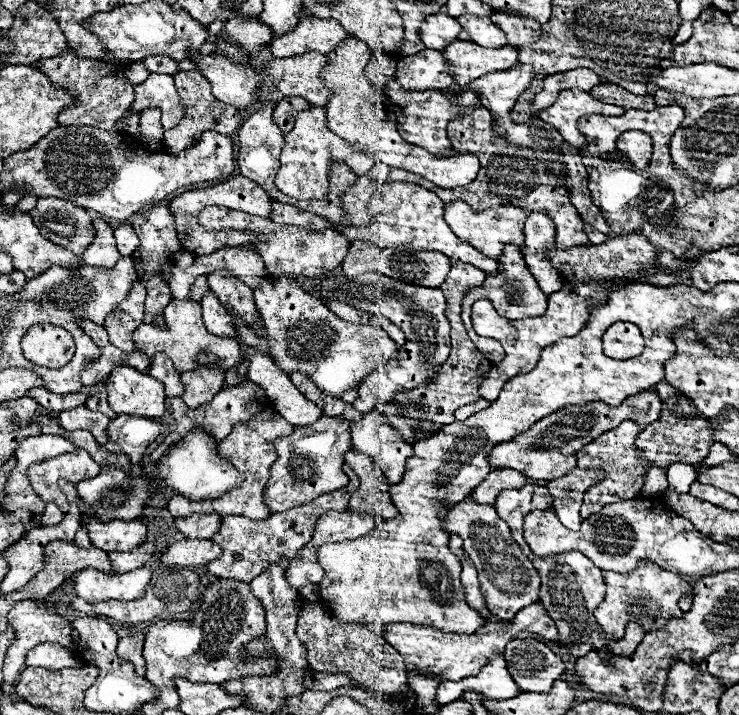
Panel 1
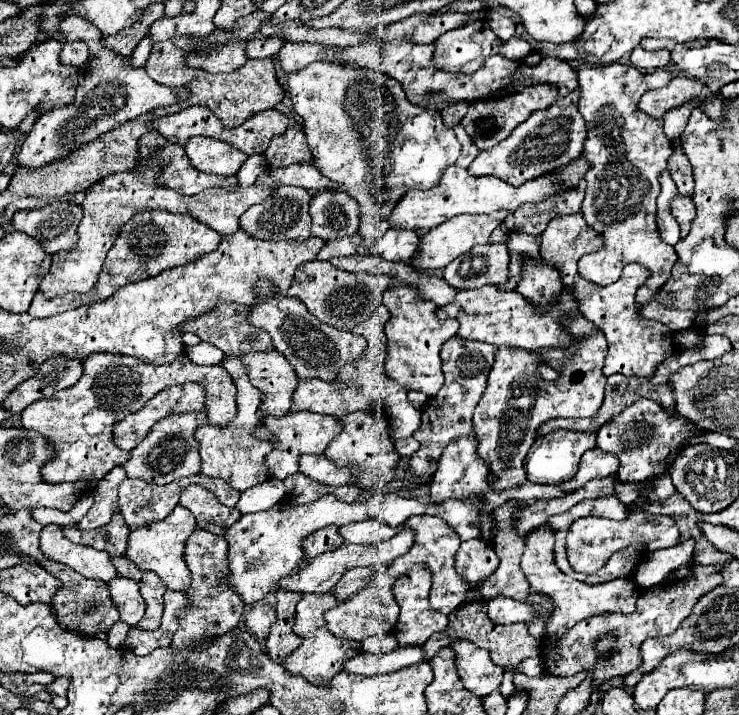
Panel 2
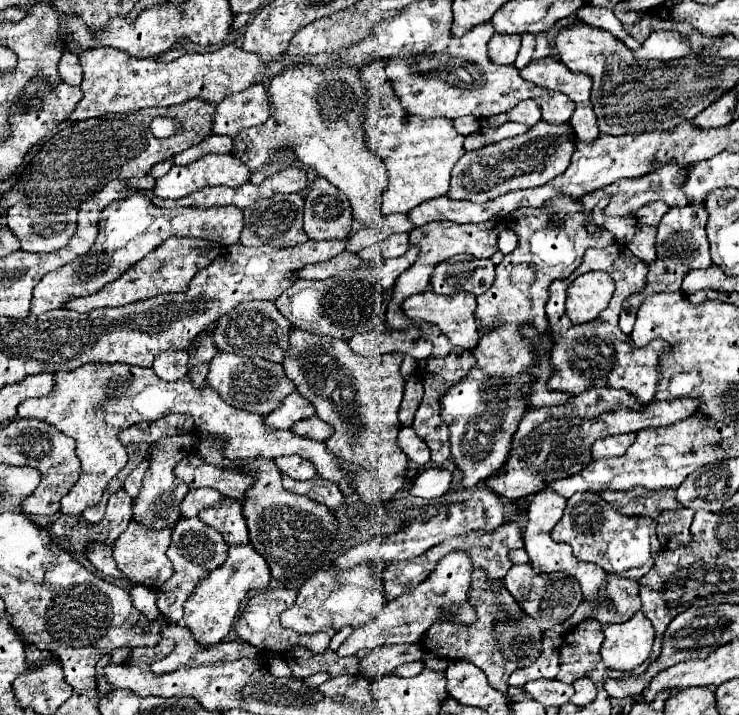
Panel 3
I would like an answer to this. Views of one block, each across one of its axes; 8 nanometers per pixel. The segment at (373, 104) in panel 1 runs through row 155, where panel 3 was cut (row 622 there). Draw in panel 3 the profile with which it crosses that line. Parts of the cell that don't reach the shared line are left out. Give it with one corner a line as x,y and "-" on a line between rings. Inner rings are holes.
450,552
448,556
440,558
440,564
432,570
432,576
428,580
420,582
416,588
410,588
404,592
404,596
398,596
396,600
390,600
378,618
374,618
368,624
354,626
352,634
340,644
338,654
350,656
356,654
362,648
374,650
378,646
392,646
392,644
414,644
422,638
422,634
436,622
438,608
452,608
450,612
456,614
456,622
460,624
472,624
476,622
476,614
468,602
468,588
472,582
472,562
468,560
466,552

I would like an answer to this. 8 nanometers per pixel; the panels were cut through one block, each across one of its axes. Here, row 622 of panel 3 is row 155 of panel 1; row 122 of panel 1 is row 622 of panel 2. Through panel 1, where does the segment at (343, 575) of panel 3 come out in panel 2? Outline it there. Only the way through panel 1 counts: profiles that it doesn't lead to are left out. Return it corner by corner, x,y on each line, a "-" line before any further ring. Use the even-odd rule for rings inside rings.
326,592
326,594
316,594
316,596
304,596
300,600
302,604
296,606
296,624
294,624
294,632
302,638
302,644
298,646
298,650
294,650
284,662
282,666
290,672
290,674
298,674
304,676
308,682
312,684
328,684
328,680
338,674
344,666
346,660
350,660
352,656
358,654
360,644
352,642
352,640
340,640
336,638
324,620
324,612
338,606
336,602
336,594
334,592

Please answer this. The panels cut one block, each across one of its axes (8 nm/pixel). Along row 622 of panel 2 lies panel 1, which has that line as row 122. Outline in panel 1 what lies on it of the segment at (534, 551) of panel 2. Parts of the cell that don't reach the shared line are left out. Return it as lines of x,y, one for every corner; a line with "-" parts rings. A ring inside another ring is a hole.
562,90
558,100
550,106
538,112
538,118
552,124
568,144
574,148
582,148
586,144
586,138
578,132
578,120
583,116
602,115
620,116
626,110
620,106
612,106
592,98
584,90

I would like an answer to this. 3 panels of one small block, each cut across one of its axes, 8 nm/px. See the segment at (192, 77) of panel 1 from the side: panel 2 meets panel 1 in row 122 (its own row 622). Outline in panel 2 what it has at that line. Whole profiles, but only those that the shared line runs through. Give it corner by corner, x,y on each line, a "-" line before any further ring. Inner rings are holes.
196,528
186,544
184,544
184,562
192,572
192,582
188,590
184,592
190,600
190,606
182,610
178,616
178,632
174,636
172,646
176,648
188,648
192,640
200,640
200,636
222,636
230,630
234,630
240,624
240,618
244,614
244,604
240,596
236,596
228,584
228,542
222,536
216,536
208,530

